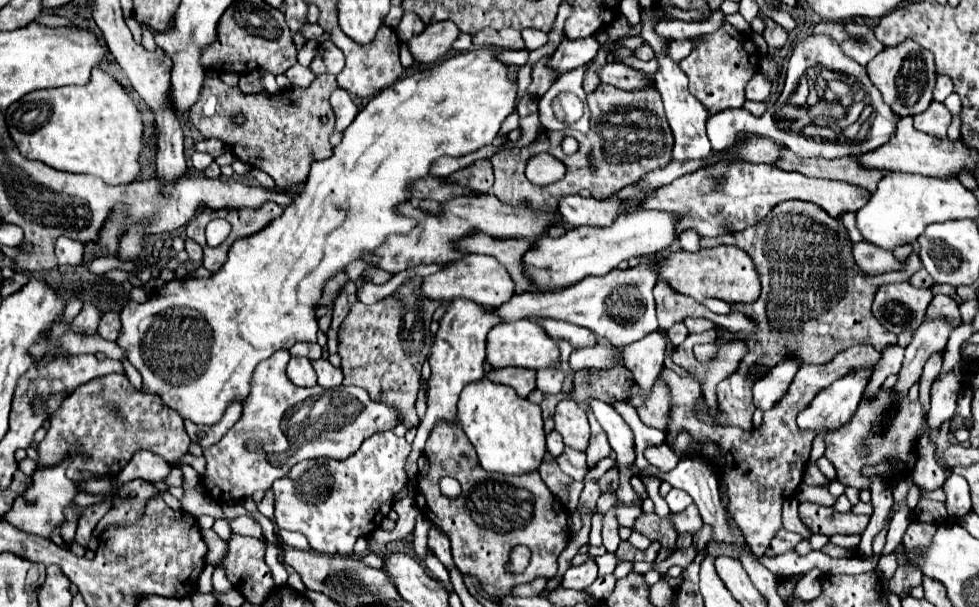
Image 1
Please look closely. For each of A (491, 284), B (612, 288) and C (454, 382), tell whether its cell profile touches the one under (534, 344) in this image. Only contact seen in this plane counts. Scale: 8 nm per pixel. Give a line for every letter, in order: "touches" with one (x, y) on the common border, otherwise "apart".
A: apart
B: touches (519, 319)
C: touches (486, 337)

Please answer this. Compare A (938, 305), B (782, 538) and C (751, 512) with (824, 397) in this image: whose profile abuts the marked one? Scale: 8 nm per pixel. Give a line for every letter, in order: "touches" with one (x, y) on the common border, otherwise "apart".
A: apart
B: apart
C: touches (820, 391)

